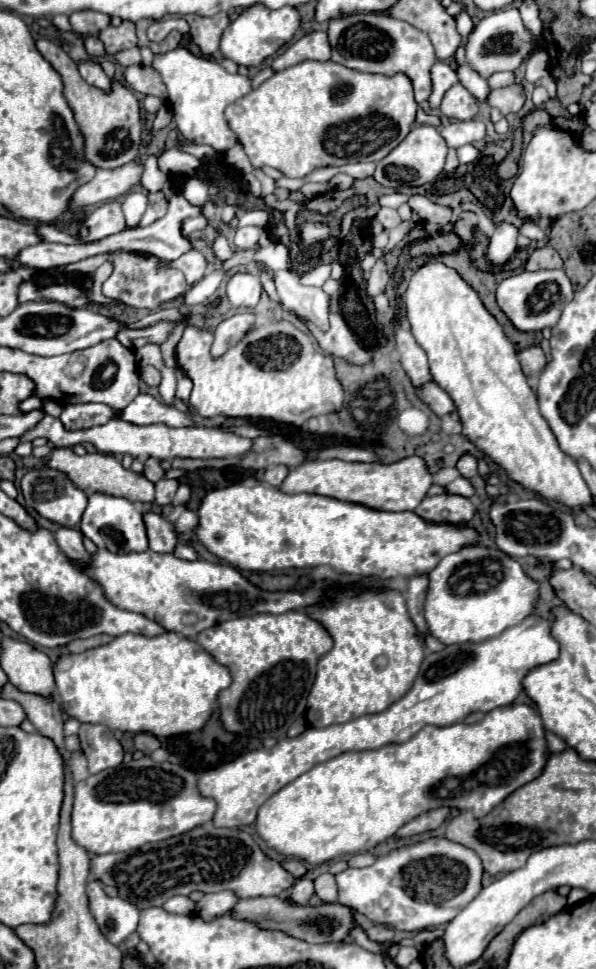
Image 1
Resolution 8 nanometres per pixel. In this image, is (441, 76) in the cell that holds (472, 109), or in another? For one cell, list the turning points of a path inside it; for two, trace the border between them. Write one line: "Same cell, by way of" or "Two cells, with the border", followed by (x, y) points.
Two cells, with the border (438, 113), (440, 109), (440, 104), (442, 103), (442, 100), (444, 99), (446, 92), (459, 81)

